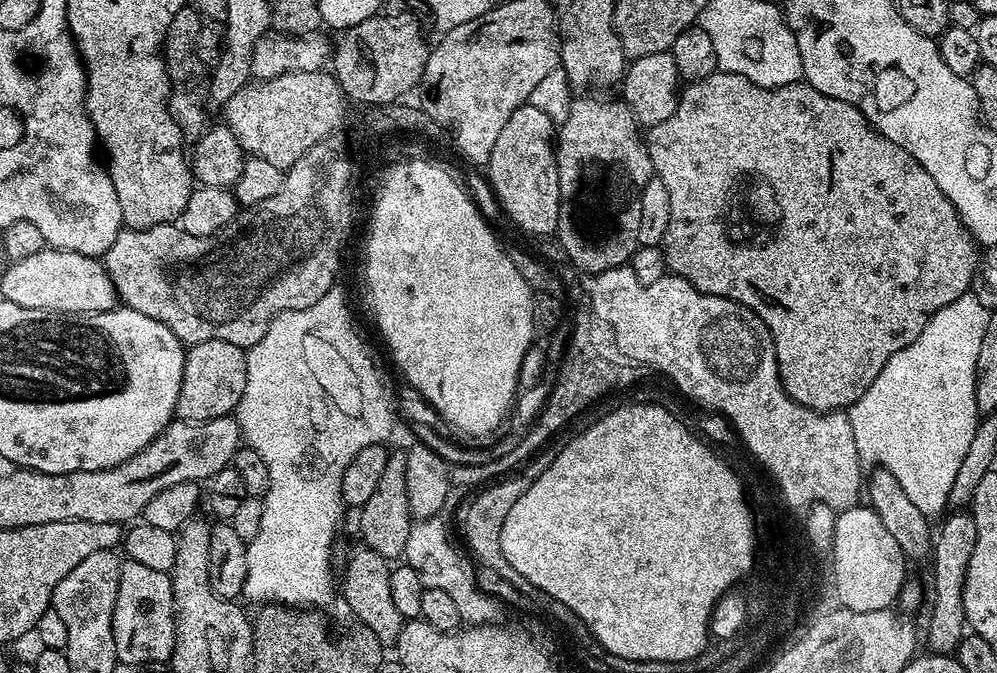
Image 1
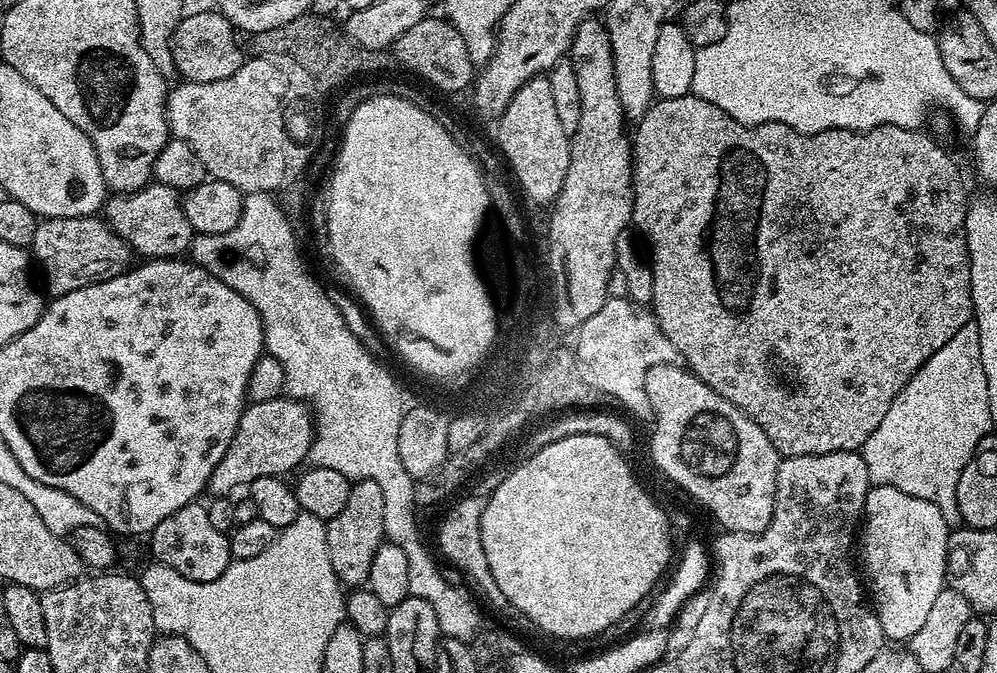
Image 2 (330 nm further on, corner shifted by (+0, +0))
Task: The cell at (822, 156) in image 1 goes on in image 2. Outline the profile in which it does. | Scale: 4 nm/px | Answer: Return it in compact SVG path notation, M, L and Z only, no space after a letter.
M691 94L669 100L657 99L649 106L646 114L635 125L635 128L632 140L632 224L642 240L642 235L644 235L644 240L648 243L649 253L647 252L647 255L650 257L650 267L654 278L654 298L650 305L650 311L655 316L656 325L660 327L662 334L666 334L666 338L670 338L677 357L683 361L692 375L697 376L706 386L710 386L710 390L722 394L722 398L726 398L726 402L738 406L738 410L742 410L755 424L762 426L766 438L770 438L770 442L779 450L781 457L817 456L831 452L854 452L863 449L866 438L870 438L870 434L874 434L874 430L878 430L878 422L882 422L882 418L886 418L886 410L890 410L890 402L894 402L894 398L903 390L906 382L910 382L914 373L935 352L942 350L942 346L946 346L946 342L950 342L950 338L954 338L954 334L958 334L958 330L962 330L962 326L966 326L974 316L972 287L970 286L970 254L966 246L966 230L964 229L970 195L968 196L967 190L964 189L964 176L960 173L959 166L952 161L951 154L938 141L931 140L924 130L890 126L889 124L871 128L868 132L851 132L835 128L834 130L815 132L809 136L778 122L743 124L730 118L730 114L726 114L726 110L714 106L714 102L706 102Z

